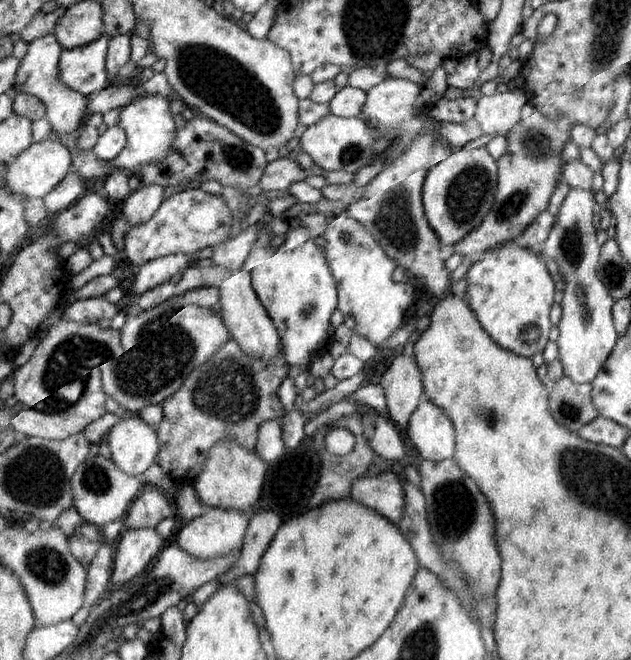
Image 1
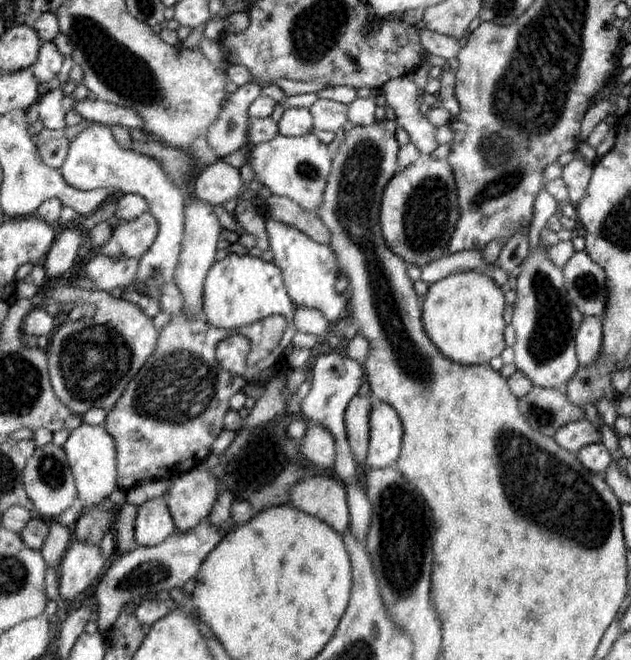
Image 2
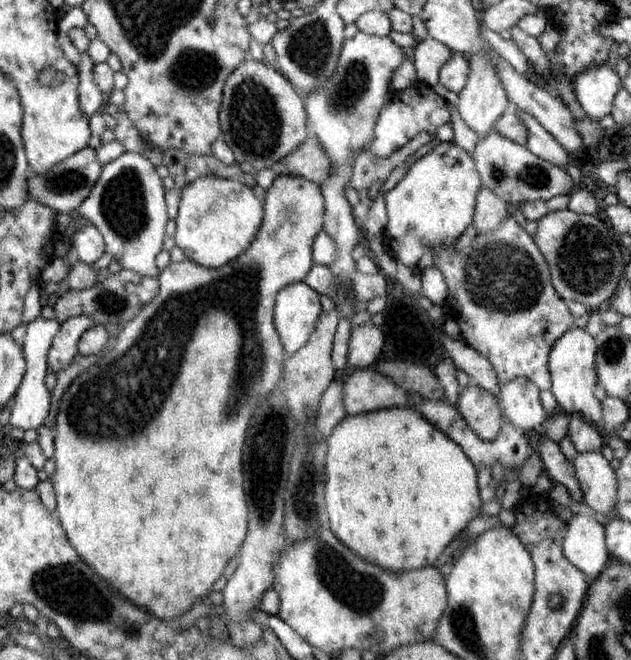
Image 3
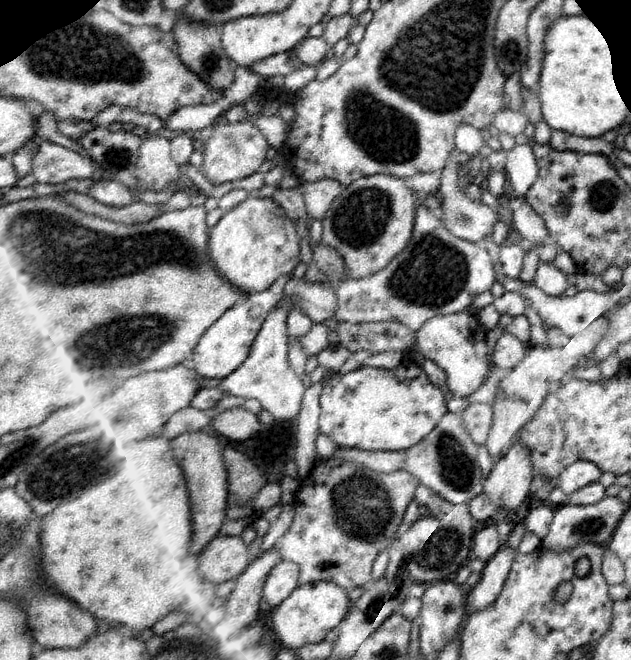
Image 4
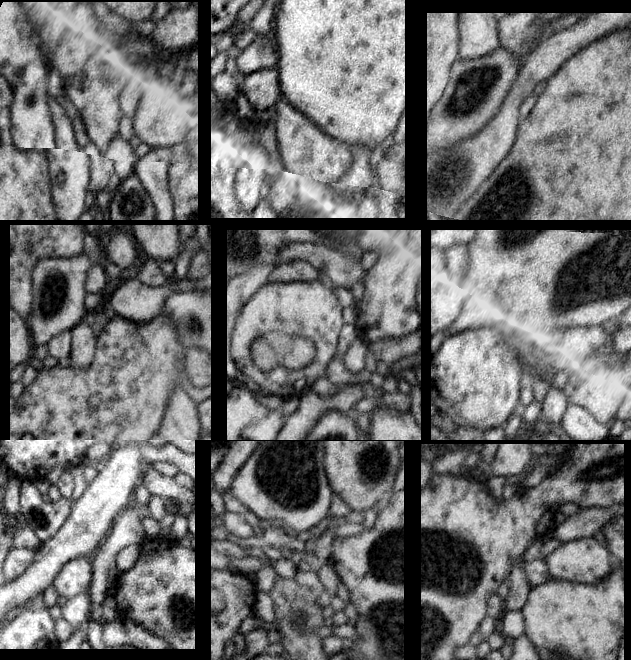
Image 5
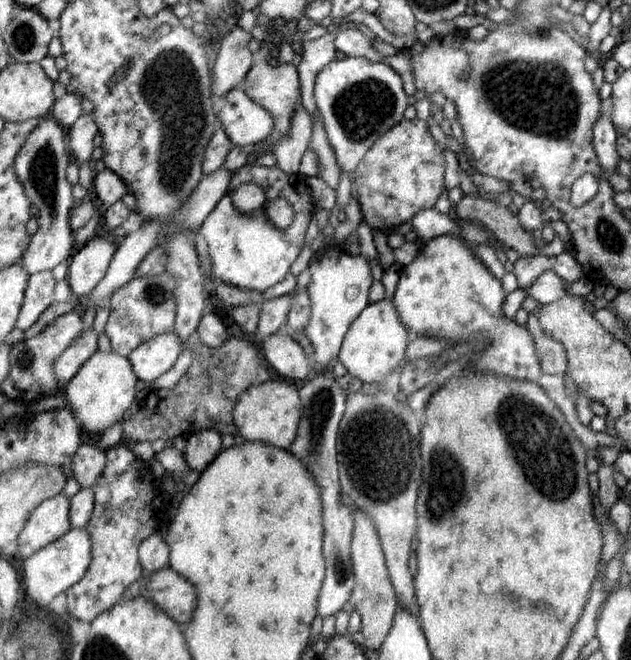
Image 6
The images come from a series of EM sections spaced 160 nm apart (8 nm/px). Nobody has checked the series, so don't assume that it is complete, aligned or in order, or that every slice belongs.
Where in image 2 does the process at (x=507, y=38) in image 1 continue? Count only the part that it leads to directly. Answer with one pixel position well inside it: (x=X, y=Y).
(x=530, y=567)

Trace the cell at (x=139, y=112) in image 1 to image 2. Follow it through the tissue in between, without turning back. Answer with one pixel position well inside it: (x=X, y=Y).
(x=94, y=160)

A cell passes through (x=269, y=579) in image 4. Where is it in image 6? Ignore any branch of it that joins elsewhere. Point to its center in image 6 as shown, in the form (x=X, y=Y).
(x=149, y=360)

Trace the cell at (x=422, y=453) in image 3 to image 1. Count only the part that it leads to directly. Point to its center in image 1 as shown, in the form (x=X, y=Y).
(x=330, y=583)

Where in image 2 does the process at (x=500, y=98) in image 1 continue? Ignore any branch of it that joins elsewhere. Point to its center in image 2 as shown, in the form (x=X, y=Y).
(x=399, y=94)

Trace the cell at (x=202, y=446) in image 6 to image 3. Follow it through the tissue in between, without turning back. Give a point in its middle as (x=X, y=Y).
(x=480, y=409)

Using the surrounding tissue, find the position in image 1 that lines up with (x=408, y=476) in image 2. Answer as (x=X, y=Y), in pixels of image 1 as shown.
(x=451, y=471)

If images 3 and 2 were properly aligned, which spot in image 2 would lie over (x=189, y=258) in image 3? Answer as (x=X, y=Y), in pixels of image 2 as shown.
(x=482, y=370)

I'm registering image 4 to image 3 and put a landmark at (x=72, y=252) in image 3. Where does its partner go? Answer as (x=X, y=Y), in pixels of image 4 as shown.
(x=162, y=122)

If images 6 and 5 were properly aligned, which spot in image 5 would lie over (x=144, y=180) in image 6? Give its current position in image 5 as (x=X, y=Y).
(x=165, y=315)

